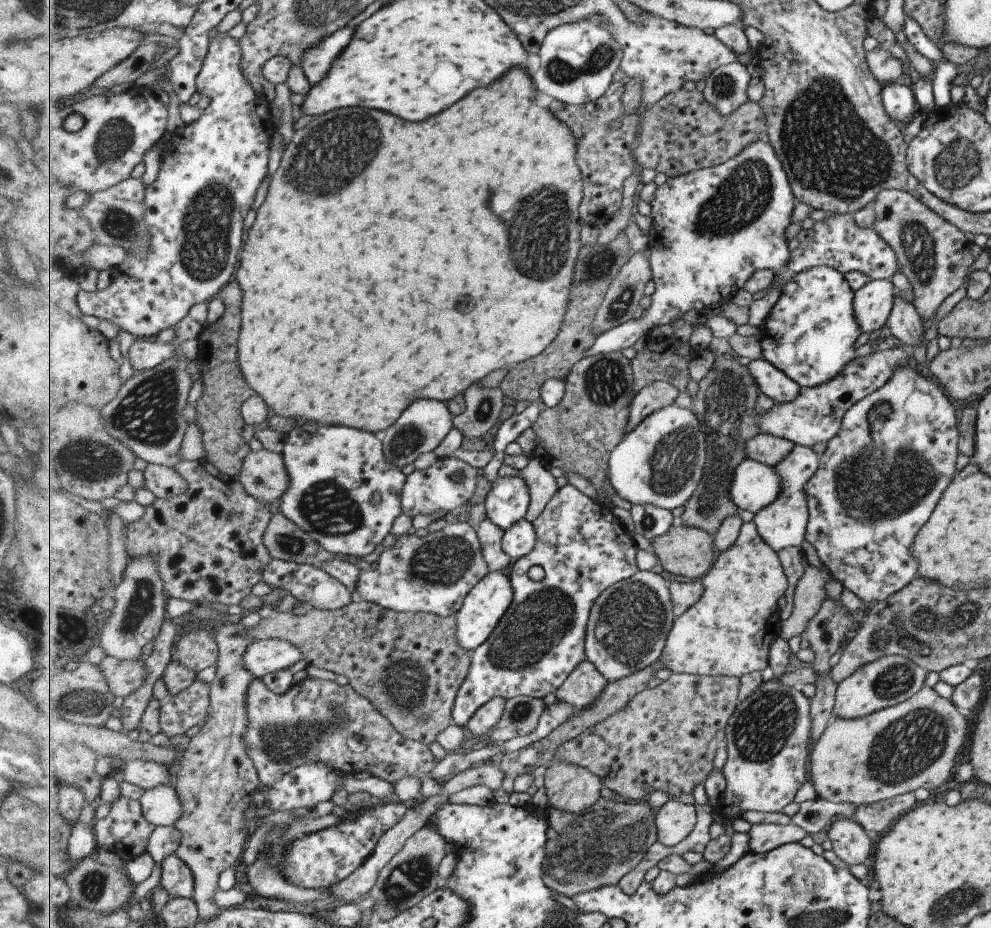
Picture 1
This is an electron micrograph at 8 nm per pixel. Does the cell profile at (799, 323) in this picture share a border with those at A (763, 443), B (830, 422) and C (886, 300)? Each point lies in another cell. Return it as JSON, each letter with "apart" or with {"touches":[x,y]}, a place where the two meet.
{"A":"apart","B":{"touches":[827,379]},"C":{"touches":[854,313]}}

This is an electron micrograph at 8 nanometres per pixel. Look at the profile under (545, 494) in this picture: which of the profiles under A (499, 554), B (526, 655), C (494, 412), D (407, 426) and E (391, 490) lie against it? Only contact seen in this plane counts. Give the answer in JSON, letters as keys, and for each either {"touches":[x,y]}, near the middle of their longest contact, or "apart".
{"A":"apart","B":{"touches":[546,505]},"C":"apart","D":"apart","E":"apart"}

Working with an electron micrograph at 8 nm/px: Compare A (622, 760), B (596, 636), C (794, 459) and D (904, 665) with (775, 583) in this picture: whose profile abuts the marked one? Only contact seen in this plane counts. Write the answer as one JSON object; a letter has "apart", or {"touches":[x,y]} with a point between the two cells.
{"A":{"touches":[705,674]},"B":{"touches":[667,638]},"C":{"touches":[764,539]},"D":"apart"}

